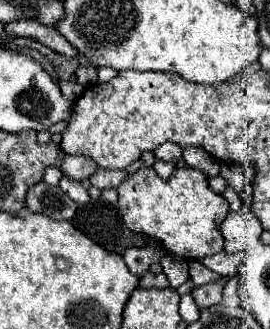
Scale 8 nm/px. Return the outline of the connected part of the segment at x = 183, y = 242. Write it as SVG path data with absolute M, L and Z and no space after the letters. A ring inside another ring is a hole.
M140 167L118 185L118 209L130 231L156 239L174 257L198 261L224 251L220 225L230 207L220 193L210 189L208 175L200 169L182 167L164 181L152 167Z

